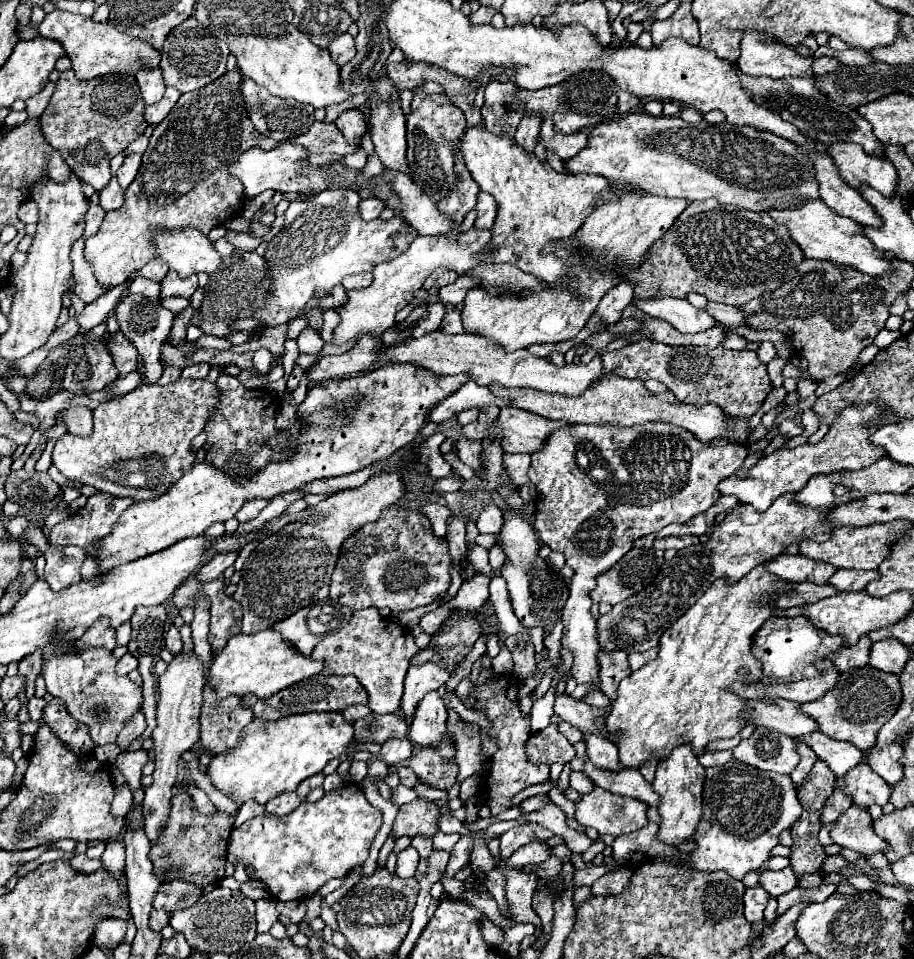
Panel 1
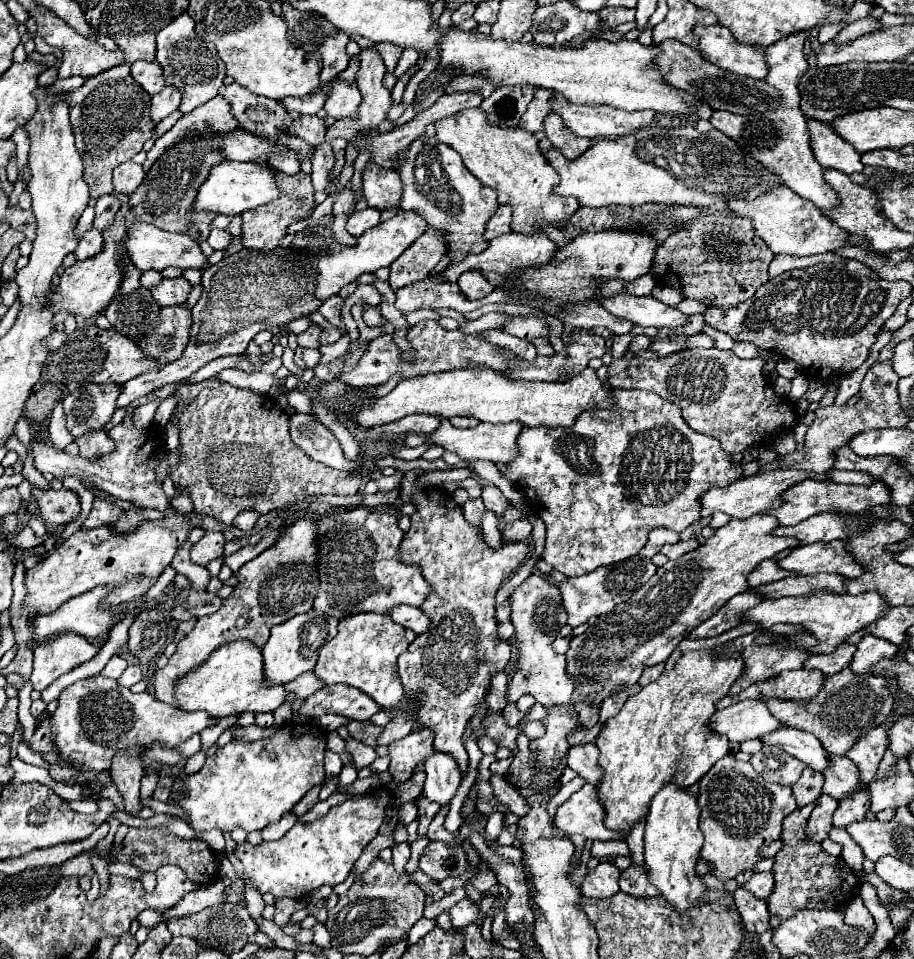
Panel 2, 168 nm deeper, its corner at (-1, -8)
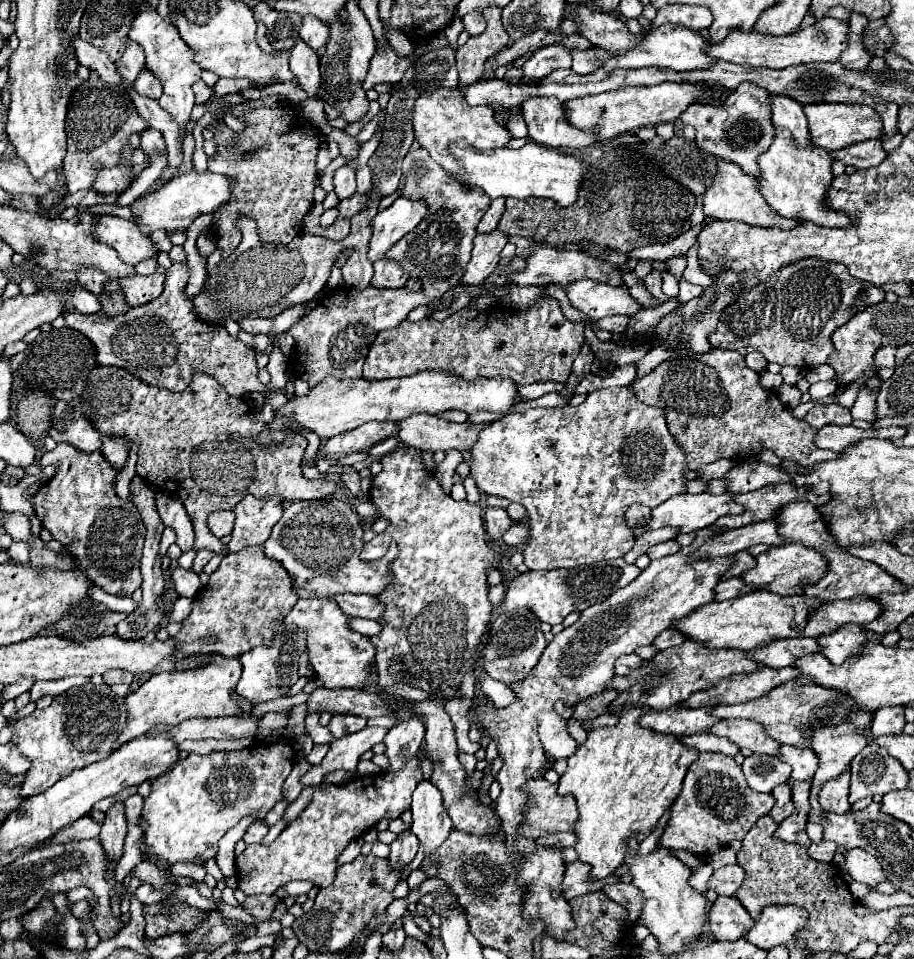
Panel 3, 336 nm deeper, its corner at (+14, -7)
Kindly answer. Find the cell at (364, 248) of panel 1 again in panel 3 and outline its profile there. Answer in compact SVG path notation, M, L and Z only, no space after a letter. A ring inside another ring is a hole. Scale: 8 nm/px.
M399 197L391 207L377 213L373 219L373 237L367 259L375 263L381 255L393 247L405 233L417 227L417 223L427 215L425 201L413 201L407 197Z

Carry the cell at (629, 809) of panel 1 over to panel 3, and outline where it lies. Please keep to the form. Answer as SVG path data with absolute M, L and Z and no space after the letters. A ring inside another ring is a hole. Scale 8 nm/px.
M537 779L537 781L531 781L531 783L525 783L521 785L521 791L525 791L527 795L533 795L533 801L535 805L531 809L525 811L523 815L523 821L521 821L521 827L519 827L519 833L523 837L539 837L541 833L555 833L555 831L573 831L573 823L577 821L577 807L575 807L575 801L573 797L559 797L557 793L557 785L551 785L549 781L545 779Z

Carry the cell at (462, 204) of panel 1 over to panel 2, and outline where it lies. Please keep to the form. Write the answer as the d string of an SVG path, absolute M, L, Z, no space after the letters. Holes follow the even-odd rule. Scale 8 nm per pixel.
M428 226L424 236L412 244L412 248L404 250L404 256L400 260L394 260L390 264L390 280L388 284L398 290L408 284L414 284L418 280L424 280L430 276L434 266L442 260L442 256L448 252L448 242L444 232L438 228Z

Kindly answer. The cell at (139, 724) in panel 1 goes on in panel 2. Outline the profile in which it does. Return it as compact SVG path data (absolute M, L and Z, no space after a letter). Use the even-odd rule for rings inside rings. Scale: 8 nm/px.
M132 746L132 748L124 748L120 752L116 752L116 756L112 758L112 780L118 788L118 792L124 798L126 804L126 812L136 816L142 810L140 804L140 778L142 778L142 760L136 760L136 756L140 756L144 748L140 746Z

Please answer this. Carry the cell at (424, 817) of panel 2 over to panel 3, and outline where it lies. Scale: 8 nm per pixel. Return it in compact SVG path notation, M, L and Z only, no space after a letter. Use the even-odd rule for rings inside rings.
M409 831L401 833L397 837L397 841L391 843L391 853L387 857L389 867L393 871L401 871L405 865L409 865L417 855L417 849L419 849L417 845L419 843L417 843L417 837L413 833L409 833Z

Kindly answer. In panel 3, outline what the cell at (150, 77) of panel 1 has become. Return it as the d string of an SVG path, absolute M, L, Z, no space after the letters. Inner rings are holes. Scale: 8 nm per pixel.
M131 39L125 41L127 49L125 49L125 55L115 63L121 77L129 83L133 83L139 75L139 71L145 67L145 55L141 51L141 47L137 47L137 43L133 43Z

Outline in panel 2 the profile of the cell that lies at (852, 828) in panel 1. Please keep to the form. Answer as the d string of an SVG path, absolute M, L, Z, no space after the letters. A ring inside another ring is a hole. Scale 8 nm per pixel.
M868 790L856 792L856 794L840 800L840 806L836 808L836 814L834 814L834 828L846 828L852 822L866 820L866 812L870 810L868 804L870 804Z

